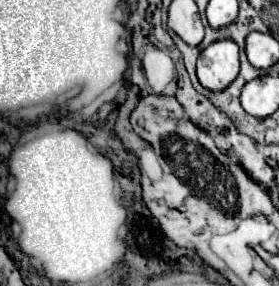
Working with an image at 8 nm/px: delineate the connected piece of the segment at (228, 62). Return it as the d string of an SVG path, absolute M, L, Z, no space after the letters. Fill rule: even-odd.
M220 39L210 43L198 55L196 73L202 87L212 91L226 89L238 75L238 45L232 39Z

